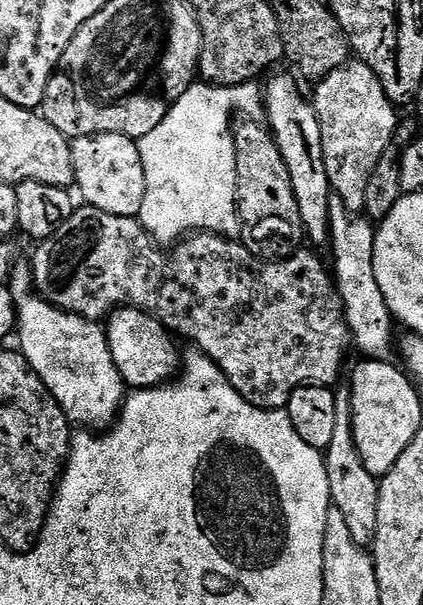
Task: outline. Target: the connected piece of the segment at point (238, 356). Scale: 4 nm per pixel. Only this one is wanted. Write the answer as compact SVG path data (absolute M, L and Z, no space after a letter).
M88 204L75 208L74 214L61 225L56 231L56 235L52 235L48 240L41 242L35 249L38 249L34 253L34 261L32 260L35 290L46 300L51 301L57 309L63 309L69 313L87 317L89 321L97 322L109 318L115 309L124 305L131 305L134 309L142 309L146 313L152 313L162 326L171 331L176 331L179 338L187 337L194 344L191 346L197 352L207 353L218 364L220 371L224 371L228 383L232 383L232 387L236 387L238 394L248 403L261 409L285 409L290 401L290 393L302 385L333 386L335 384L333 381L342 373L342 364L346 361L346 352L352 349L345 307L342 305L335 280L327 262L322 262L314 253L299 251L290 257L283 257L280 261L265 262L261 257L252 255L252 251L248 251L241 240L222 237L218 233L205 231L195 231L189 234L173 246L174 253L165 253L162 250L165 248L155 242L137 217L108 215L108 211L100 211Z

